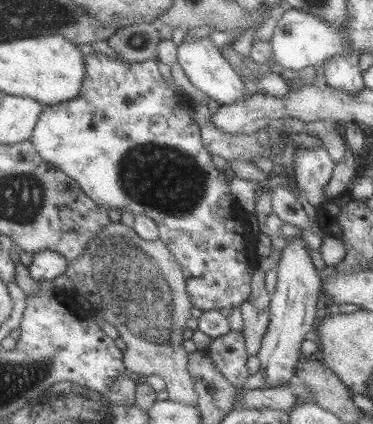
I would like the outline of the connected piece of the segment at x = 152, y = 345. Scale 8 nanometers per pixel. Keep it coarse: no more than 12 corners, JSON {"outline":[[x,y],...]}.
{"outline":[[114,222],[67,276],[126,343],[127,371],[197,406],[194,306],[163,241]]}

